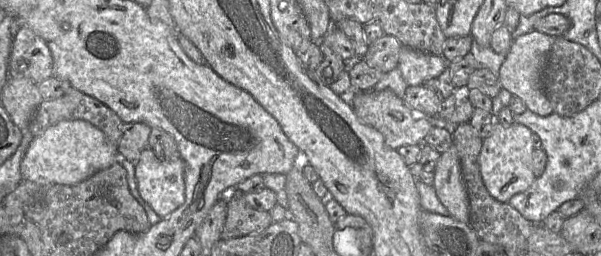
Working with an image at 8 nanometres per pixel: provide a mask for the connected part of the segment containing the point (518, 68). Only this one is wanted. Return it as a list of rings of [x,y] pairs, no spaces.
[[[537,30],[516,37],[499,71],[502,87],[521,98],[527,109],[539,116],[553,113],[552,105],[542,87],[542,77],[554,39],[554,36]]]

